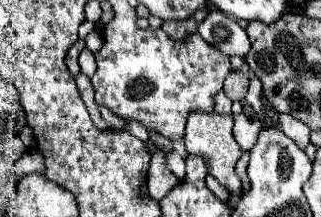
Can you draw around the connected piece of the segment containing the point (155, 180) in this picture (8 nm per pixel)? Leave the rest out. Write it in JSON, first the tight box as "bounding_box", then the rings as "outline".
{"bounding_box":[148,149,180,199],"outline":[[[156,149],[154,157],[152,157],[152,163],[150,163],[150,169],[148,169],[148,191],[150,191],[150,197],[152,199],[162,199],[164,195],[168,195],[168,191],[180,183],[178,177],[174,177],[168,169],[166,169],[166,159],[164,159],[164,153],[160,149]]]}

